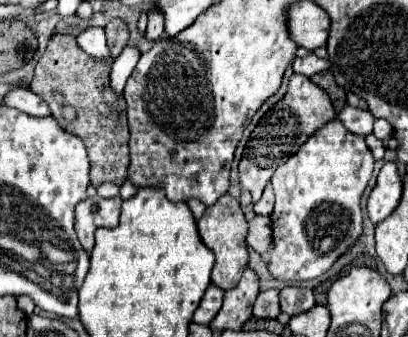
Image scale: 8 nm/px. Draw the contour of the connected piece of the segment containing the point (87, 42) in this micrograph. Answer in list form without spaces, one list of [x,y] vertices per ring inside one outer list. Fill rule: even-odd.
[[[92,27],[92,29],[86,29],[78,35],[78,45],[92,57],[100,59],[100,61],[106,61],[110,59],[110,51],[107,46],[107,40],[104,29],[98,29],[98,27]]]

